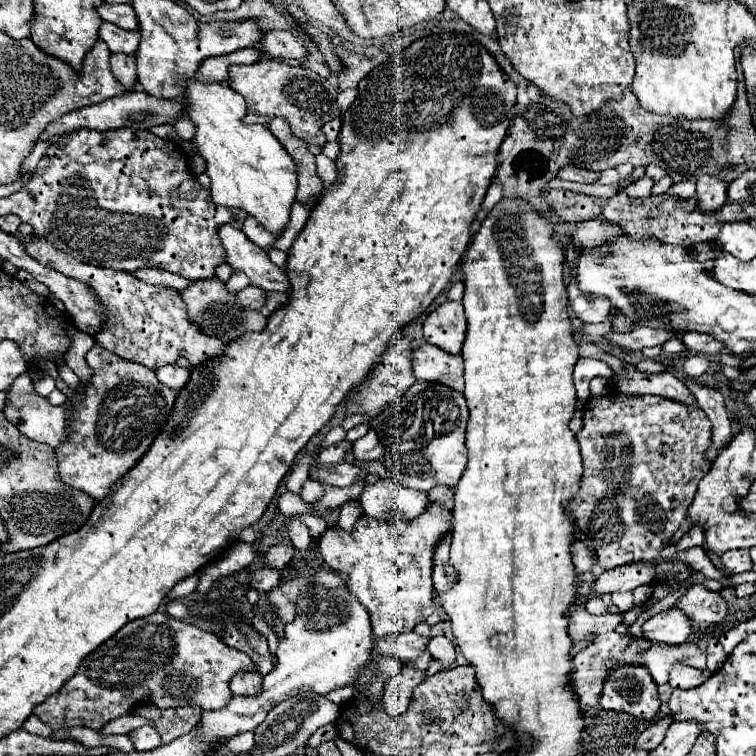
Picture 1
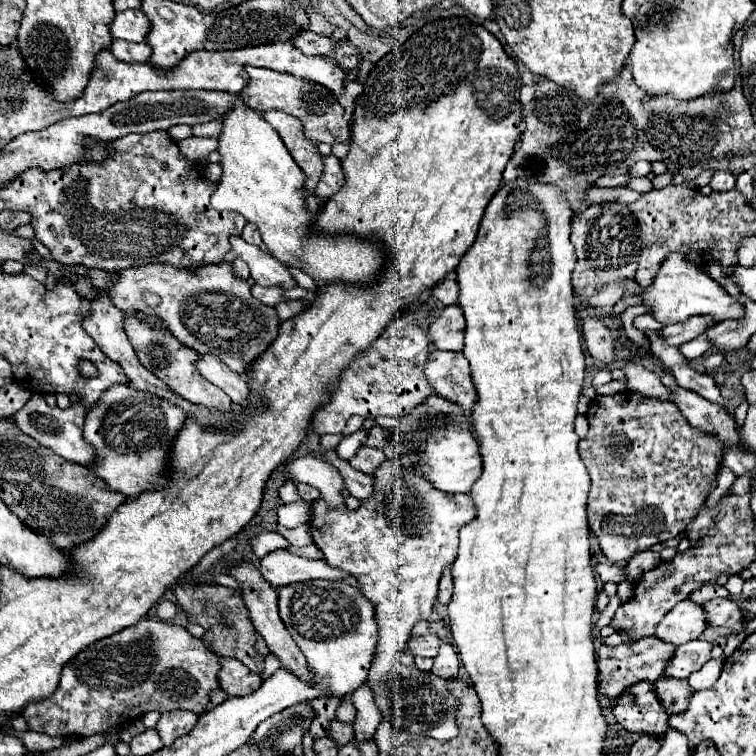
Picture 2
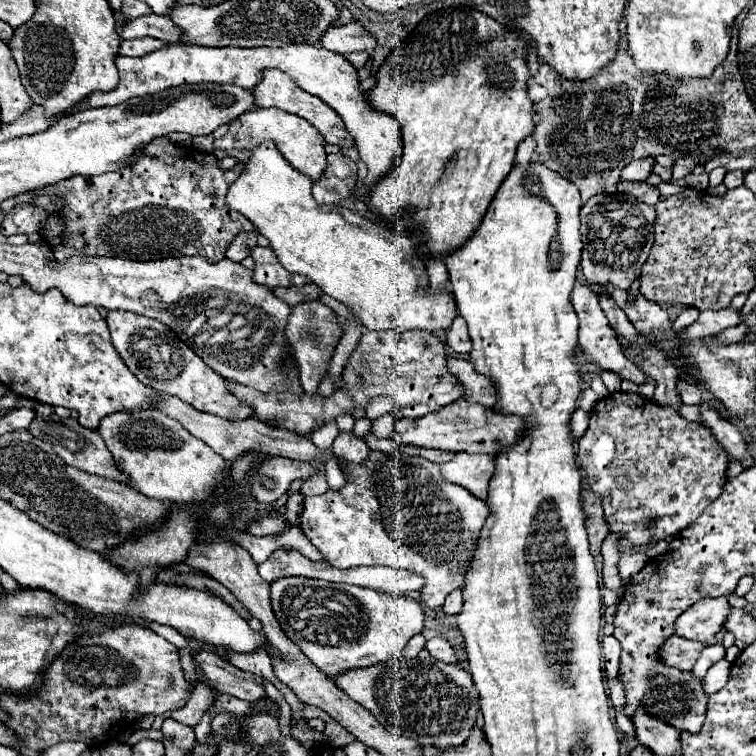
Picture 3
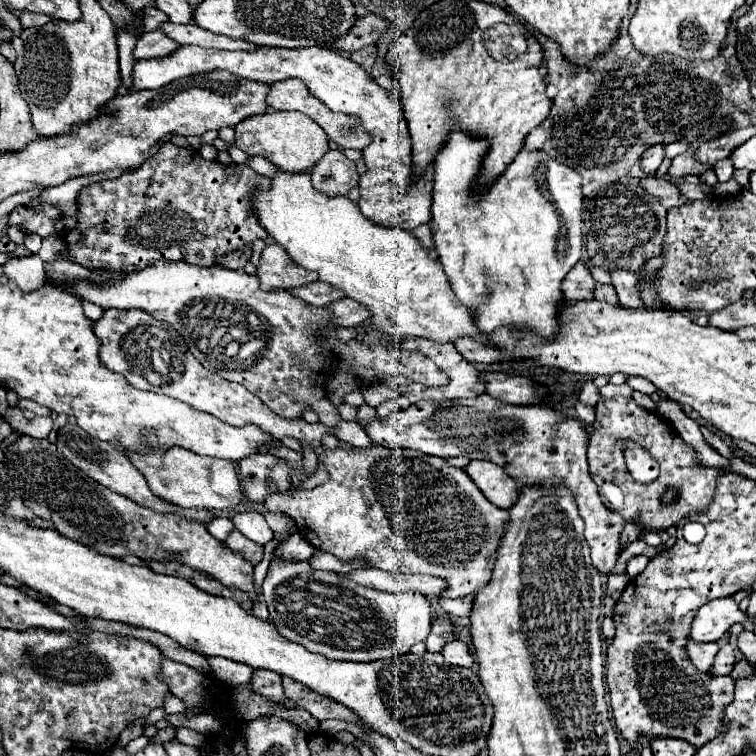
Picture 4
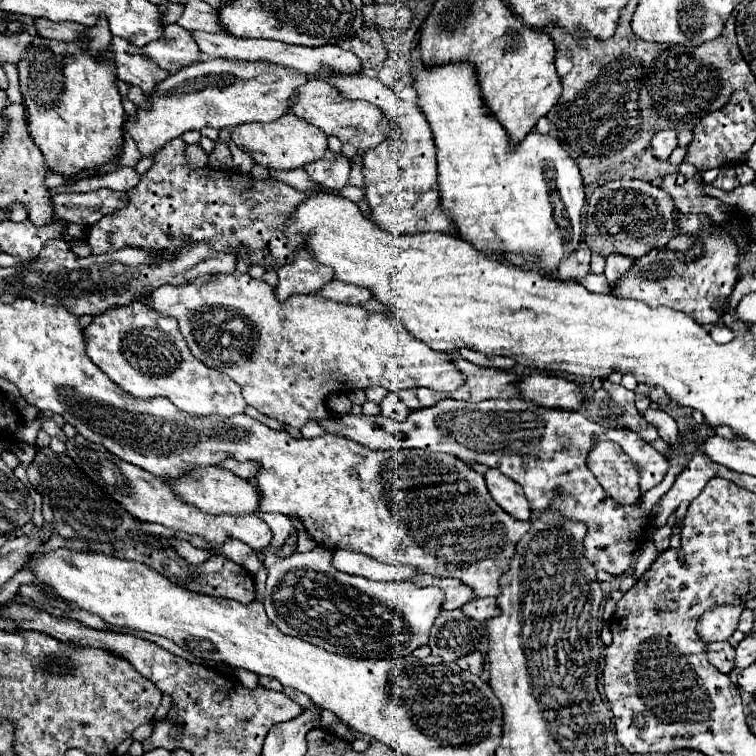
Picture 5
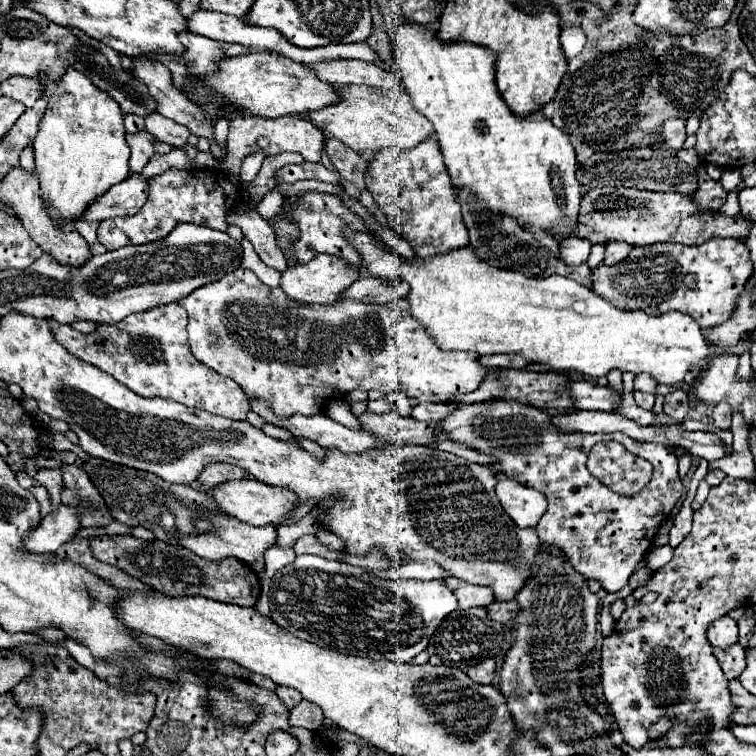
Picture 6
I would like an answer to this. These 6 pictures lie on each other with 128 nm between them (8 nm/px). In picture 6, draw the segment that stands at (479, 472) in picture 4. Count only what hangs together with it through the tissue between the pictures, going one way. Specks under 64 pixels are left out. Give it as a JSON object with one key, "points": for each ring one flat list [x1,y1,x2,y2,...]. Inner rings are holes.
{"points":[[500,478,496,484,496,494,506,510,506,514,520,526,532,528,546,512,546,498,544,494,526,488,510,478]]}

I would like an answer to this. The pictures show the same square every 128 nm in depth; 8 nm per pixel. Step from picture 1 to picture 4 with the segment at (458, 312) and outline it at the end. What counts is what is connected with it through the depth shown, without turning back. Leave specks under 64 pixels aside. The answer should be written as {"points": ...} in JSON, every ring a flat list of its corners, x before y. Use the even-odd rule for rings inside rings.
{"points":[[462,336,460,340,454,342,456,350,468,360,468,362,480,362,480,364,492,364,492,362,498,362,502,360,500,356,500,350,492,350,490,346,482,344,482,342,476,342,472,340,470,336]]}

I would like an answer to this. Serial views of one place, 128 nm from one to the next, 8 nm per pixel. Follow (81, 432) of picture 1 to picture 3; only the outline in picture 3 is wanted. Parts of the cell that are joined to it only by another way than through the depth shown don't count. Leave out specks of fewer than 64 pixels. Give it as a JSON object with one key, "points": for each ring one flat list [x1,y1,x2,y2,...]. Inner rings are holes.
{"points":[[156,408,134,412,112,412,100,420,98,434,112,452,120,472,128,476,128,486,148,498,178,504,198,504,208,500,224,476,226,460,212,452,202,440,192,436,178,420]]}

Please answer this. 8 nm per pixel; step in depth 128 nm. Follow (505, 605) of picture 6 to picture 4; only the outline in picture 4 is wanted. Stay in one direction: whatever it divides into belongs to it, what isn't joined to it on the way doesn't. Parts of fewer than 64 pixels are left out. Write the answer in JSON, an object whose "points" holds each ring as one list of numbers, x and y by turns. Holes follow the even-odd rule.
{"points":[[462,596,462,598,446,598,446,600,440,600,440,606,444,608,444,612,448,616,470,616,470,610,472,610,472,602,474,602,474,596]]}

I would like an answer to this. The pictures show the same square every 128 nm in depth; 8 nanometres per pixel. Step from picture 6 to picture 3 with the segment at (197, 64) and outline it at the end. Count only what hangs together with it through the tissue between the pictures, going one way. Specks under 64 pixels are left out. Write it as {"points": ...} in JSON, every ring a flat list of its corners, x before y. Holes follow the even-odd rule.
{"points":[[140,38,140,40,122,40,120,44,120,56,146,56,154,50,160,50,164,46,162,40,156,40,156,38]]}

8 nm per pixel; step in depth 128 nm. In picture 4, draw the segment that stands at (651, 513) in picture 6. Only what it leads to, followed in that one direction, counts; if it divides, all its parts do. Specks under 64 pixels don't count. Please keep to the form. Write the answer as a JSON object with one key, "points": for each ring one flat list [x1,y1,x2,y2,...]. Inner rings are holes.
{"points":[[430,400,412,404,408,410,394,412,386,420,374,418,364,426,368,436,388,448,412,448,424,454,448,458,448,456,466,456,490,460,502,466,514,480,528,484,566,484,576,496,576,504,582,520,586,522,584,538,592,548,592,562,598,572,608,574,618,560,618,536,624,528,624,520,618,512,612,512,604,506,598,496,598,488,588,472,586,462,586,444,588,432,586,424,576,418,566,418,548,406,514,406,504,404,500,410,492,412,474,412,474,408,454,410,454,404,448,410,440,410,440,404,434,406],[630,442,624,448,626,466,636,482,649,484,658,478,658,462,648,456,648,452,640,446]]}

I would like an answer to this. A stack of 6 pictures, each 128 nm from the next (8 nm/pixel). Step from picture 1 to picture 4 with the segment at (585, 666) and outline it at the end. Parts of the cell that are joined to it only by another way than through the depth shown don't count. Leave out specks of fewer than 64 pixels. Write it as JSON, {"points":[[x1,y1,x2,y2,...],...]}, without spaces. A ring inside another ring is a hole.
{"points":[[688,640,684,650,688,652,688,660,700,672,708,672,712,668,714,654,718,652,718,644,716,642,694,642,694,640]]}

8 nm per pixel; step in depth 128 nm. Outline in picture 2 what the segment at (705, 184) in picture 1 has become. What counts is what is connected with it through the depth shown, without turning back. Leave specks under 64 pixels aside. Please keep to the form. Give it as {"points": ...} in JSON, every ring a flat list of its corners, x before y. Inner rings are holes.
{"points":[[716,172,710,180,710,188,716,190,716,192,734,190,734,184,736,184,736,178,734,178,732,172]]}

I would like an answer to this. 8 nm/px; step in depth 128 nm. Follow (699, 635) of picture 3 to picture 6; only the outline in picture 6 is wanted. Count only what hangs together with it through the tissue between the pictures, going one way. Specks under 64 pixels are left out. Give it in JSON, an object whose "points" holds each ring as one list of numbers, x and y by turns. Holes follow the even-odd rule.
{"points":[[726,614,726,616,718,618,718,620,714,620,708,626,706,634,708,634,708,642,712,646,726,648,726,646,738,642,738,622]]}

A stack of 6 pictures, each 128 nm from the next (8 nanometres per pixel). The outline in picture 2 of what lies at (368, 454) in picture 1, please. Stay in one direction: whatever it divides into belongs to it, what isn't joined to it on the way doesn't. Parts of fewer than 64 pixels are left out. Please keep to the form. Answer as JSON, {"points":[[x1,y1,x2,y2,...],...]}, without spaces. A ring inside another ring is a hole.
{"points":[[372,426,370,432,368,432,368,436,366,436,366,440,364,440,364,446,382,450,382,448,386,446,386,436,388,436,388,432,386,432,384,428,380,428,380,426]]}

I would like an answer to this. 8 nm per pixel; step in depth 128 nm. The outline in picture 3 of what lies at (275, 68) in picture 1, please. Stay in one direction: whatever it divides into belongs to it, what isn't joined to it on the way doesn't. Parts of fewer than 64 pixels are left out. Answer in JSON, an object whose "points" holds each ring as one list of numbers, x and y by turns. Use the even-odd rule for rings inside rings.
{"points":[[264,70,262,72,262,80,256,84,256,88,252,90,254,94,254,102,258,108,280,108,284,112,296,114,304,120,308,120,324,138,324,142,328,144,338,144,338,146,356,146,354,138,350,136,350,132,344,128,344,122,340,120,340,116,336,112,332,112,332,108,328,108,328,104,324,104,318,96,312,96,308,92,304,92,288,74,280,72,280,70]]}

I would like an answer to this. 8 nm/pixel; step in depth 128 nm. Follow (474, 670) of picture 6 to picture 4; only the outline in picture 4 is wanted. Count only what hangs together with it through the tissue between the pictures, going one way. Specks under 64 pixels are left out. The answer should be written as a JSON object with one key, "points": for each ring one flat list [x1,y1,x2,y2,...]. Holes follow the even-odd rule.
{"points":[[458,640,444,644,444,648,442,648,440,654,444,656,444,660,448,660,448,664,454,664,454,666,472,668,472,664,474,664,474,658,468,652,468,646,462,644,462,642,458,642]]}

